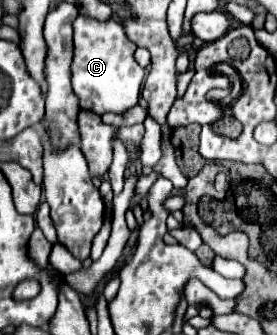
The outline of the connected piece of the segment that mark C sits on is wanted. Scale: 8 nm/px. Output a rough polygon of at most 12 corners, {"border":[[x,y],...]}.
{"border":[[73,22],[80,108],[135,106],[145,70],[121,22]]}

